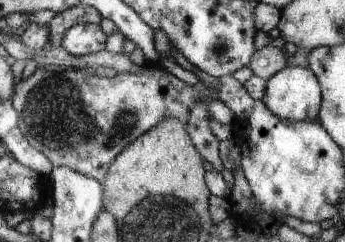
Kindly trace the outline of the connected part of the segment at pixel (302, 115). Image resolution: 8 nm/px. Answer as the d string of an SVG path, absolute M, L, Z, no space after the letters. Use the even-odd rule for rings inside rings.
M301 66L282 69L266 82L261 98L275 115L289 121L318 121L322 102L316 75Z

